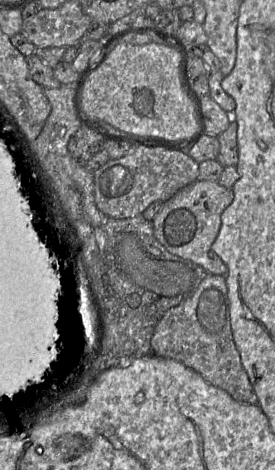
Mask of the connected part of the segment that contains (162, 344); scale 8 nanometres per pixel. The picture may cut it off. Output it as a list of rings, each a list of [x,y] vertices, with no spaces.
[[[208,274],[190,297],[166,311],[155,327],[151,338],[151,348],[152,354],[181,362],[199,373],[210,384],[226,391],[236,401],[258,405],[258,397],[242,366],[240,354],[233,340],[225,276]]]

